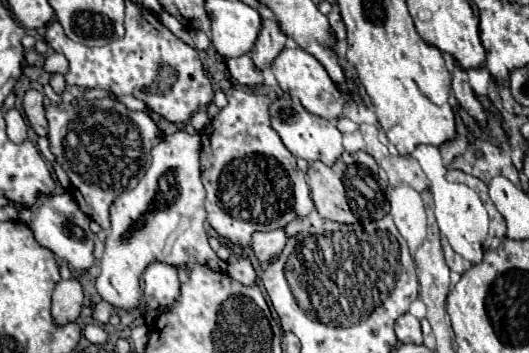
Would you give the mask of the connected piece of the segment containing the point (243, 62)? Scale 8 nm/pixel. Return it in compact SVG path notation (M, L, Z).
M250 56L228 58L228 60L226 60L226 66L228 66L230 76L232 76L238 84L244 84L244 86L256 86L256 84L262 84L262 82L264 82L262 72L252 64Z

